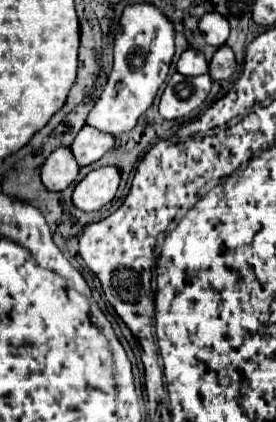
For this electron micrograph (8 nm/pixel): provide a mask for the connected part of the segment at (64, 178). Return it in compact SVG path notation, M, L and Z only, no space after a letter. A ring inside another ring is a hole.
M57 148L41 168L41 180L47 190L65 190L79 174L79 164L69 148Z

